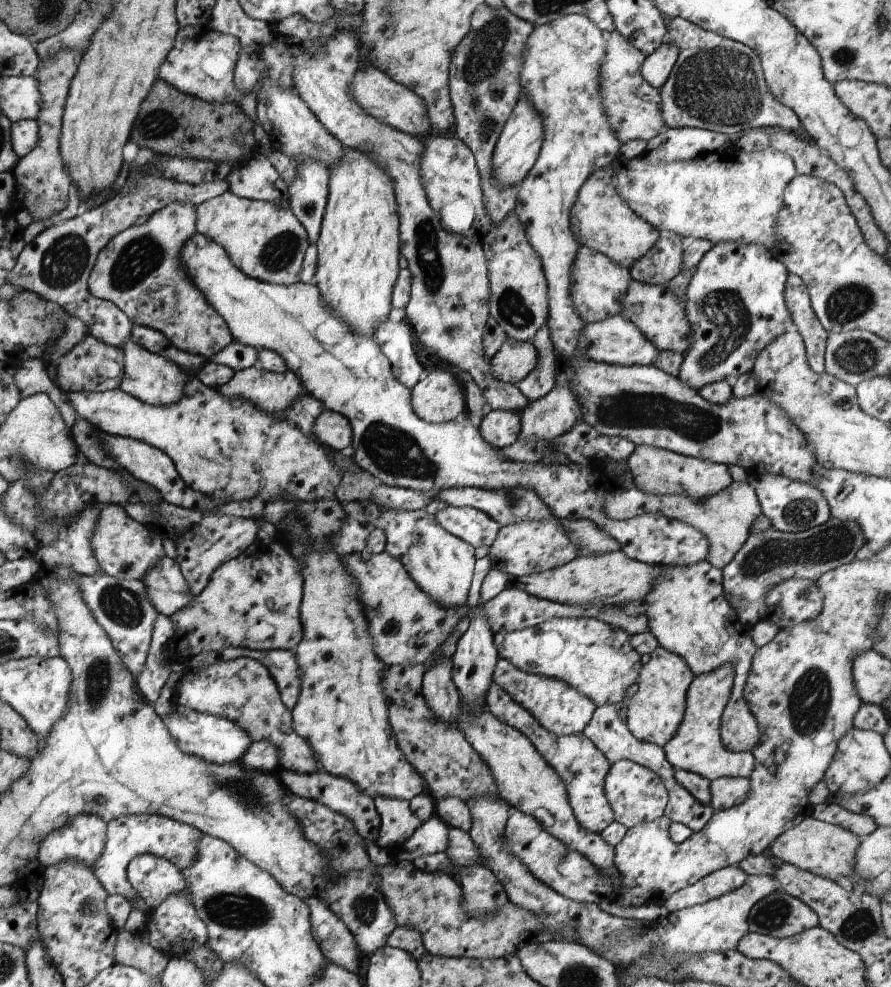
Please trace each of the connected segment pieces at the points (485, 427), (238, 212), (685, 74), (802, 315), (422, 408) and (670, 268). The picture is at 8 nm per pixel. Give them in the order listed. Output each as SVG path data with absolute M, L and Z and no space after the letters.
M490 410L484 416L479 429L486 442L501 450L518 440L520 425L519 412Z
M228 190L195 205L195 211L196 230L222 246L240 272L269 283L289 285L300 281L299 272L310 244L287 196L276 201L259 201L236 196Z
M680 17L668 20L668 30L667 43L676 43L679 55L670 76L659 89L662 118L666 128L696 127L732 136L734 133L744 134L749 129L780 127L782 130L793 131L800 126L801 122L796 113L778 102L770 92L760 59L749 46L721 34L704 30L696 23Z
M789 273L784 289L791 320L804 341L806 360L815 373L825 372L825 350L829 332L824 330L811 305L807 286L798 275Z
M432 370L411 391L414 412L426 422L450 422L460 419L466 412L463 387L450 371Z
M661 233L656 244L629 270L631 278L647 285L665 285L681 272L683 237Z

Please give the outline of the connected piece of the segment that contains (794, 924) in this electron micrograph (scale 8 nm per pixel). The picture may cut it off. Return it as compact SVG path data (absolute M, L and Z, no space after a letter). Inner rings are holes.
M778 891L752 906L747 923L752 932L776 938L790 938L803 930L818 927L819 918L800 899Z

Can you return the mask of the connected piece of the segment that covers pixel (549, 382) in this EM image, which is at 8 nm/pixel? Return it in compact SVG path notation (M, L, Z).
M547 320L530 340L537 350L534 370L518 384L522 394L531 402L548 394L557 383L555 378L556 350Z

